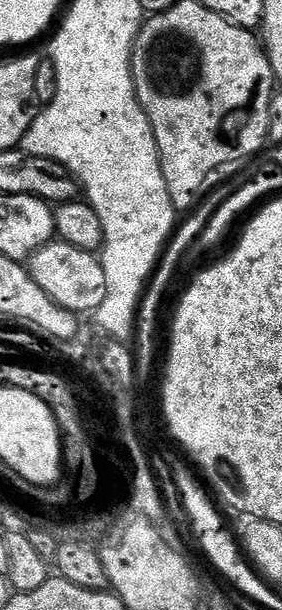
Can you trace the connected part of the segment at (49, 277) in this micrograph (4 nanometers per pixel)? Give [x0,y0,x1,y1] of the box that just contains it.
[29,241,105,313]

